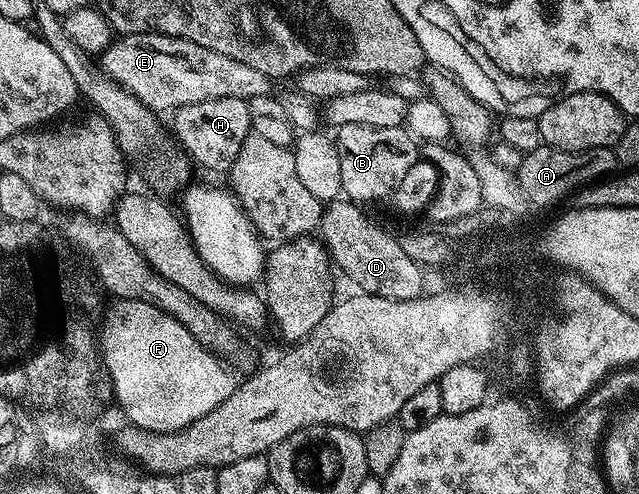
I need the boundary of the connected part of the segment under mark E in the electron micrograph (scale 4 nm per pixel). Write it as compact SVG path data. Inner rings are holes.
M156 32L115 38L101 52L100 59L101 74L132 93L154 113L170 113L184 105L196 105L224 97L249 101L256 97L274 95L276 91L275 80L250 65L216 53L213 49L206 49L203 45L193 44L192 41L158 35Z

